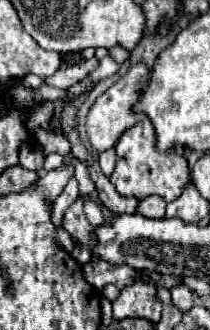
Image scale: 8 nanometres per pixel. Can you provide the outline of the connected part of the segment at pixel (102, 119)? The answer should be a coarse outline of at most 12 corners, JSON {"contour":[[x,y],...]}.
{"contour":[[132,65],[90,107],[86,133],[94,151],[116,145],[144,119],[132,111],[150,67]]}

